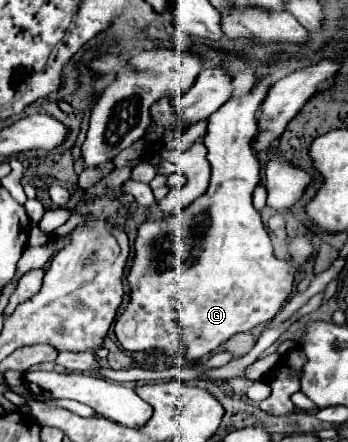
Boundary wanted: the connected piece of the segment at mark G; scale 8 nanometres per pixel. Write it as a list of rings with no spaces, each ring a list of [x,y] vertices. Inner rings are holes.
[[[262,78],[248,90],[246,96],[230,98],[220,110],[210,116],[208,134],[204,136],[208,162],[212,166],[210,186],[204,196],[194,200],[188,208],[184,208],[184,212],[162,218],[162,226],[160,220],[156,220],[158,238],[154,236],[154,242],[148,244],[152,252],[144,252],[142,248],[144,258],[134,258],[126,276],[130,286],[130,302],[114,326],[118,342],[124,346],[124,350],[156,350],[162,354],[174,354],[178,346],[182,346],[188,360],[200,360],[202,356],[212,354],[234,334],[248,332],[254,326],[272,320],[282,302],[290,296],[294,276],[288,270],[288,264],[276,260],[270,236],[258,210],[252,204],[252,192],[260,184],[260,164],[256,156],[258,152],[256,148],[252,148],[252,140],[256,140],[258,136],[260,104],[264,102],[268,88],[270,82]]]

